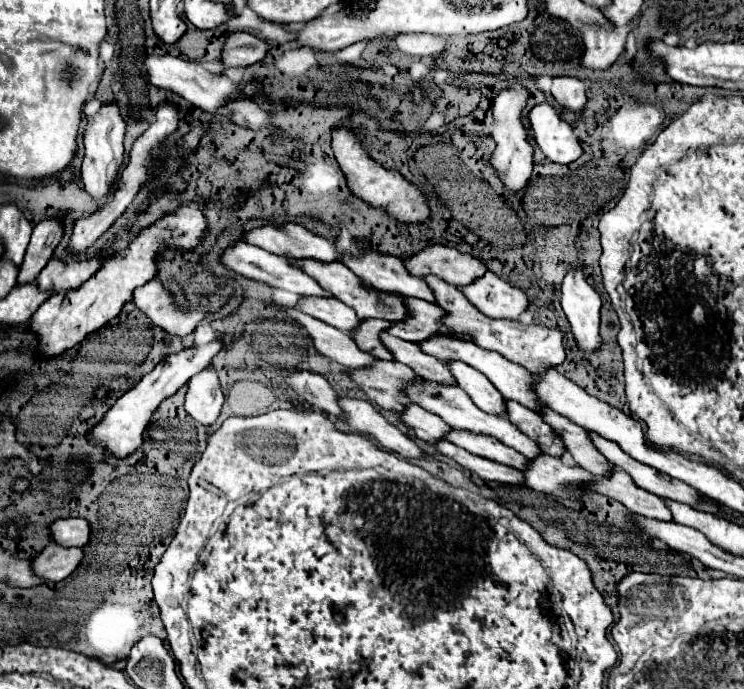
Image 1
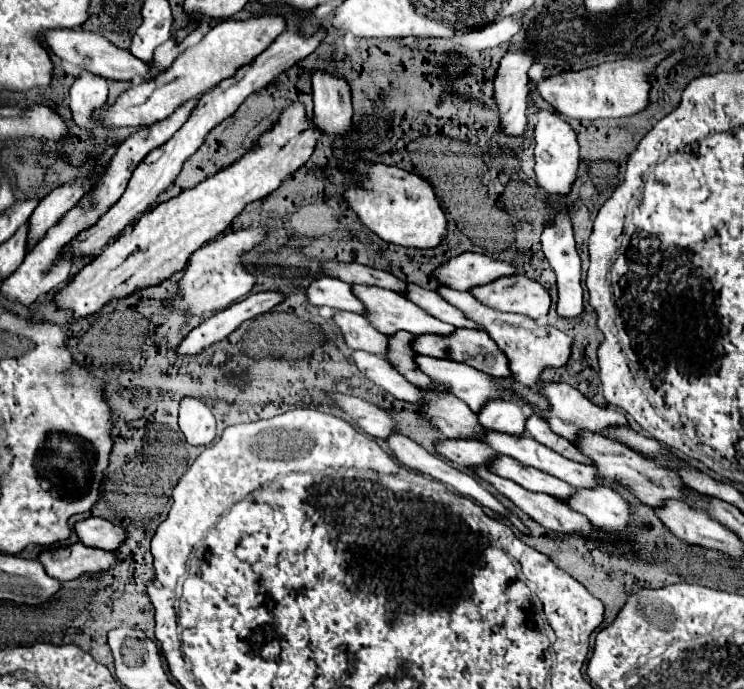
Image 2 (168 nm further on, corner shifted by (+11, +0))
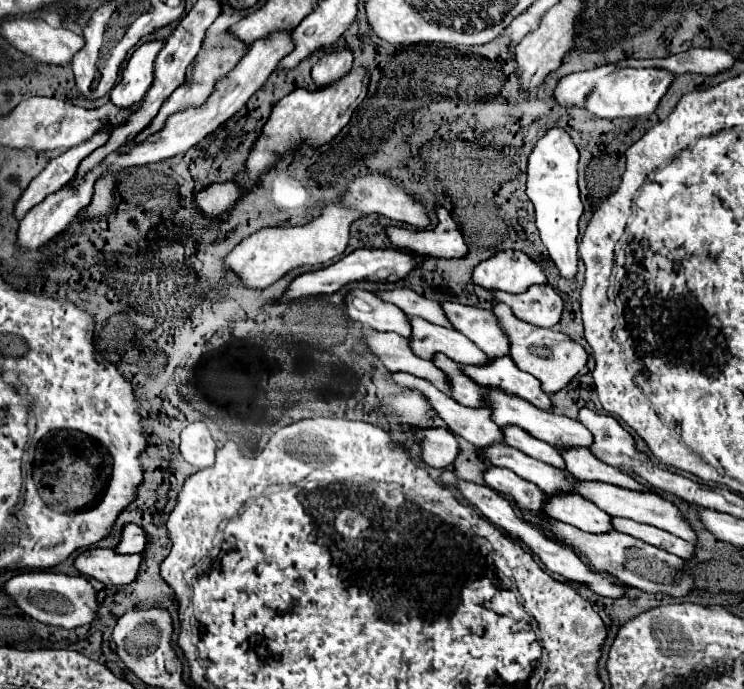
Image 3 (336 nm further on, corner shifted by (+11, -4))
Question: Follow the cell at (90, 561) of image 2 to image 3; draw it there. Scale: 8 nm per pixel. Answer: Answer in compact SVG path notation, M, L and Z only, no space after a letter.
M93 547L75 557L73 567L87 579L97 579L105 585L131 583L139 571L139 555L119 555L113 549Z

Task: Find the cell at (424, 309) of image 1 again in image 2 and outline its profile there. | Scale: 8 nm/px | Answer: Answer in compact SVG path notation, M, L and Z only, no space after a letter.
M457 329L453 335L449 337L439 337L439 335L421 335L413 341L413 349L417 353L425 353L429 357L437 357L437 359L453 359L457 363L465 363L471 365L487 375L493 377L513 377L513 373L509 373L509 361L505 357L505 353L501 353L501 349L497 349L497 343L493 343L493 339L485 333L485 331L477 331L477 329Z

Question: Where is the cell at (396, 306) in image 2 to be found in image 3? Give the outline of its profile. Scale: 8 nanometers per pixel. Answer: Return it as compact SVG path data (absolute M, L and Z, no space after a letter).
M419 317L411 319L411 337L407 339L411 351L417 357L431 359L433 353L443 353L455 363L465 363L465 365L483 365L489 361L473 341L463 337L457 329L447 329L429 321L423 321Z

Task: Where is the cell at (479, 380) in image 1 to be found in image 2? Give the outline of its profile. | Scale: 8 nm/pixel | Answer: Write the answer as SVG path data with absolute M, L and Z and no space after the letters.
M497 399L489 401L481 413L477 415L481 425L487 429L499 431L499 433L509 433L513 437L525 437L525 409L509 399Z

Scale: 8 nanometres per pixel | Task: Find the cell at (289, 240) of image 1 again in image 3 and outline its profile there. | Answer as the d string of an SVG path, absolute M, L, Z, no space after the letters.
M397 287L397 289L385 289L385 291L373 291L373 295L377 295L381 301L385 303L393 303L397 305L407 317L421 317L425 321L431 321L435 325L443 325L443 327L451 327L445 313L441 313L439 303L429 303L429 299L417 295L413 289L409 287Z

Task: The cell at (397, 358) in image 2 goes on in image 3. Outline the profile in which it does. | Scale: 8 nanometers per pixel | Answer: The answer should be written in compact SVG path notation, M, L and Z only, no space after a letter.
M435 353L435 357L431 359L433 365L441 371L445 371L447 375L447 385L449 385L449 395L465 405L465 407L481 407L481 393L477 393L477 383L469 377L465 377L461 373L461 369L457 369L457 363L449 361L449 357Z

